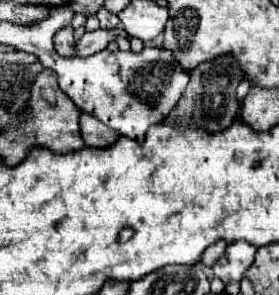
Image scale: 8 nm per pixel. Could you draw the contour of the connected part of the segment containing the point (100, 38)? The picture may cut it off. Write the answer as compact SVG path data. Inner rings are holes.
M118 26L116 30L94 30L94 32L84 32L84 36L76 42L74 52L76 56L92 56L100 50L104 50L108 46L108 42L112 42L116 36L126 36L124 28Z

